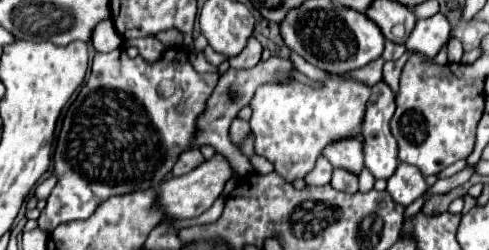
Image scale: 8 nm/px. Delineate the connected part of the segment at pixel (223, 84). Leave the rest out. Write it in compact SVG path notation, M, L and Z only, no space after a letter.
M269 58L267 62L259 62L257 66L249 68L249 70L235 70L235 68L229 68L225 74L221 74L213 94L209 96L207 100L207 106L205 106L205 112L201 112L201 116L197 118L197 136L191 140L193 142L193 148L201 148L205 144L211 144L219 154L223 154L225 158L229 158L231 166L235 168L235 172L239 172L239 176L247 176L251 172L255 172L253 164L249 162L249 158L237 150L231 140L229 140L229 126L233 122L233 118L239 114L241 108L245 108L249 104L249 100L253 98L257 86L261 86L263 82L277 82L277 80L291 80L289 78L289 72L293 70L293 64L287 60L287 58Z

